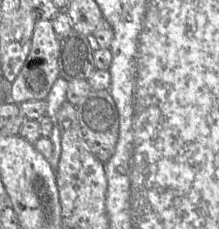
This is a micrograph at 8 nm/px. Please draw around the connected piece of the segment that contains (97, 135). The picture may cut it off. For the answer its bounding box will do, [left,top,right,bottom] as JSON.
[76,90,121,163]

